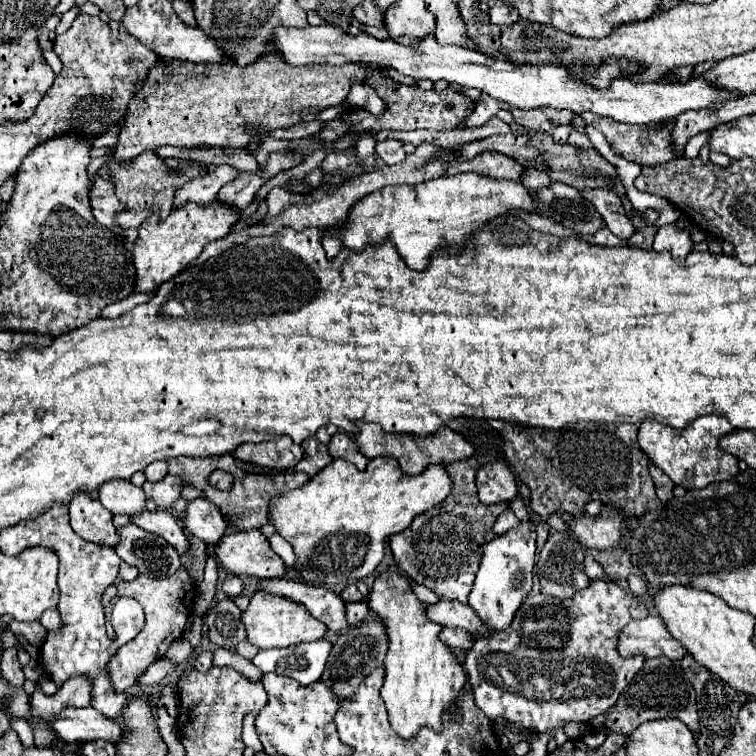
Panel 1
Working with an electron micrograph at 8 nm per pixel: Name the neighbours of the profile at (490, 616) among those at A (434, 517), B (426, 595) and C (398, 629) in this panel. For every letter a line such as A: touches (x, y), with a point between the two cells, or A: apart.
A: touches (476, 572)
B: apart
C: apart

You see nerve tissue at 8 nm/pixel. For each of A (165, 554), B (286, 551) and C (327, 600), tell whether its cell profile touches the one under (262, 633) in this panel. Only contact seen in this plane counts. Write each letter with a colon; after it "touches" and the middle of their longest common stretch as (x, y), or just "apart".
A: apart
B: apart
C: touches (296, 603)

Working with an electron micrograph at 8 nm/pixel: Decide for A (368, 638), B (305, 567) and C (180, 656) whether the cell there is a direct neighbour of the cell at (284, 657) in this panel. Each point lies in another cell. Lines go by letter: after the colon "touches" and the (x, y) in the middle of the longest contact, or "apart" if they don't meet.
A: touches (327, 662)
B: apart
C: apart

